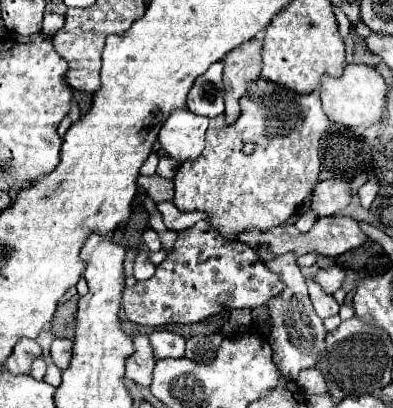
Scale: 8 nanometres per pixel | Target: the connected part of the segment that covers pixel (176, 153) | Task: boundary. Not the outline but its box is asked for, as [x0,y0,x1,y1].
[159,107,209,163]

